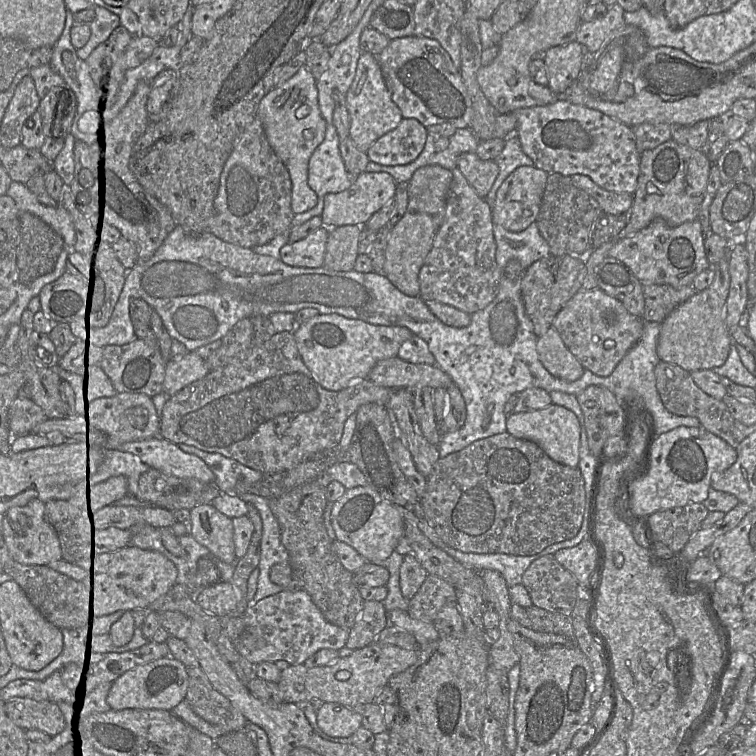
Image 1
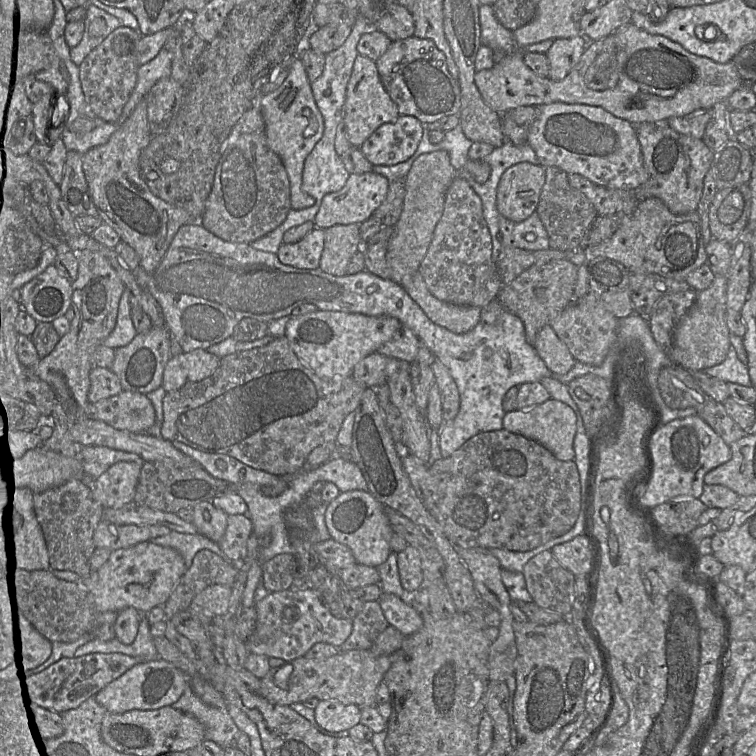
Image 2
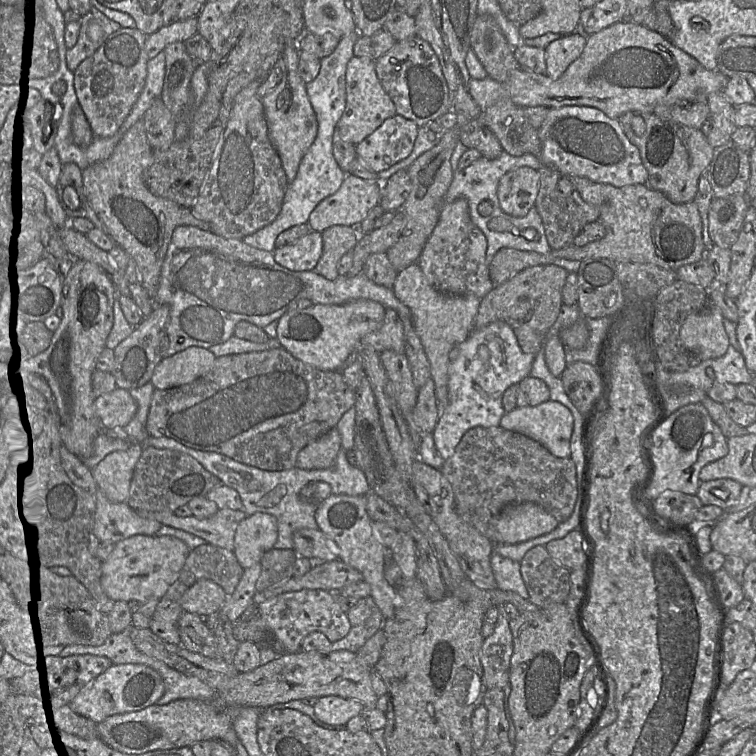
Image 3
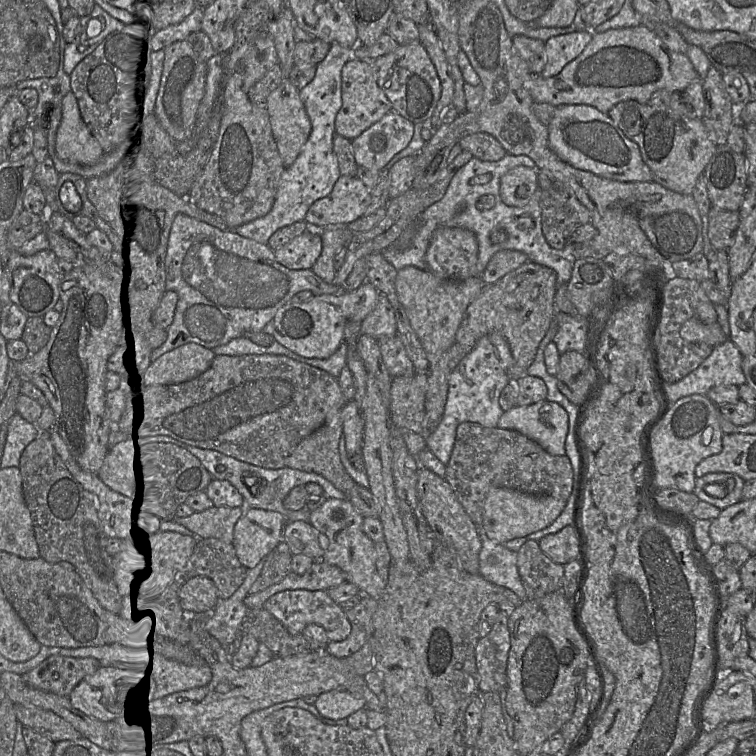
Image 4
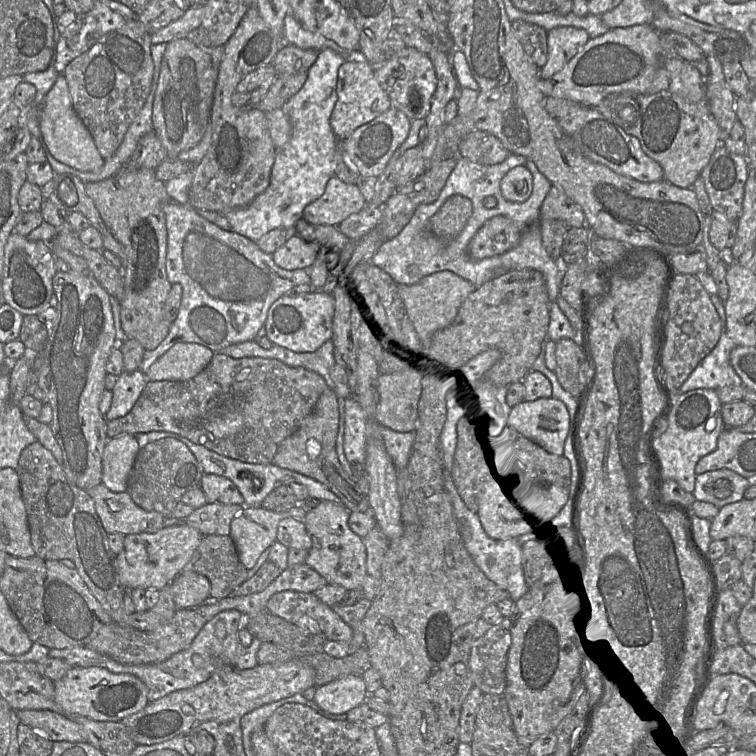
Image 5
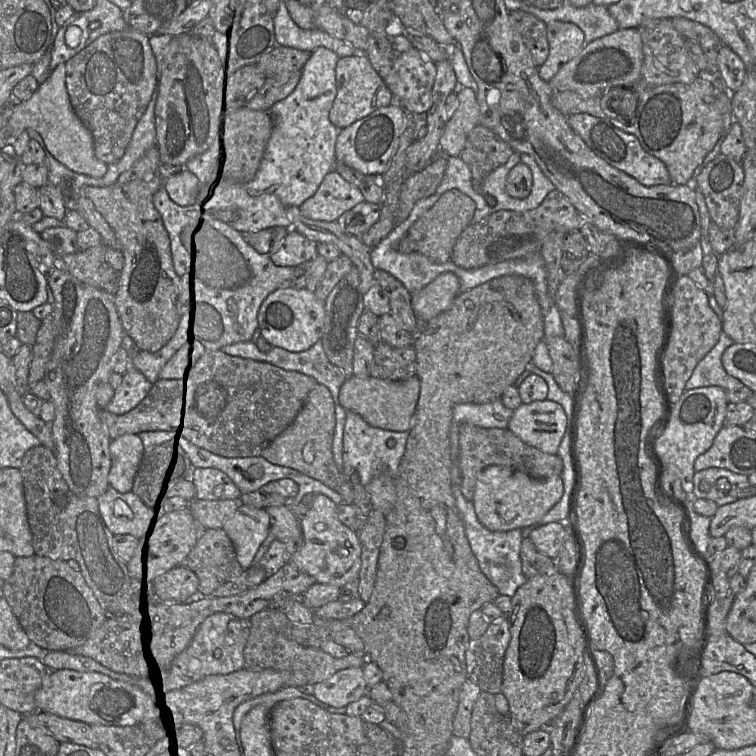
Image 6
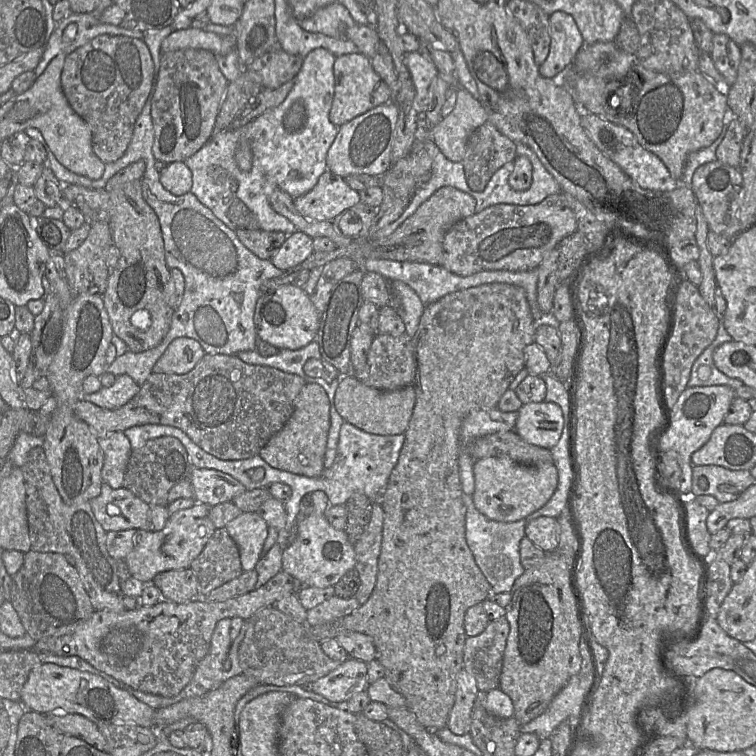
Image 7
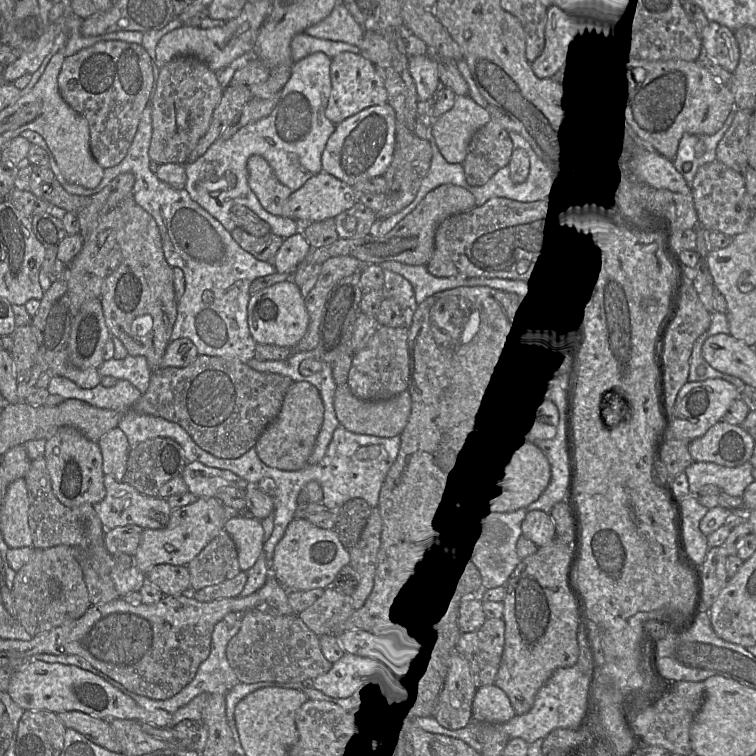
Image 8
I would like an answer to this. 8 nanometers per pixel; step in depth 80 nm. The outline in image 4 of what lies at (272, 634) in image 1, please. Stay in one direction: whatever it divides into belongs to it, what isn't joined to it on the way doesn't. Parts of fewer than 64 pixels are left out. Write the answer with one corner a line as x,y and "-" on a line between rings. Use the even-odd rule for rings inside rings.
304,589
280,591
269,597
263,608
276,618
291,635
300,635
310,624
322,627
329,641
344,640
351,631
345,610
332,600
327,591

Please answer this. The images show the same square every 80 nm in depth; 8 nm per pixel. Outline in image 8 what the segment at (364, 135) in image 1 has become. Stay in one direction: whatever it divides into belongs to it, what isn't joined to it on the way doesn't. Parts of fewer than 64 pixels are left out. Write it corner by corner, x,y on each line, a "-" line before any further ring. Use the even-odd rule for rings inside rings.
341,52
333,57
330,77
332,88
325,116
335,125
365,108
387,103
387,91
376,65
361,53

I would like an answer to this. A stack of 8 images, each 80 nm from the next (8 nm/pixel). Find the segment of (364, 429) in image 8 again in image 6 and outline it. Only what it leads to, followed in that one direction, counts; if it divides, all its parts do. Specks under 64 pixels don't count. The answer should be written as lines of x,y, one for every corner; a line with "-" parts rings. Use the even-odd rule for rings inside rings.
417,375
405,381
378,378
347,378
339,390
339,403
347,411
358,414
370,426
392,431
409,432
420,395

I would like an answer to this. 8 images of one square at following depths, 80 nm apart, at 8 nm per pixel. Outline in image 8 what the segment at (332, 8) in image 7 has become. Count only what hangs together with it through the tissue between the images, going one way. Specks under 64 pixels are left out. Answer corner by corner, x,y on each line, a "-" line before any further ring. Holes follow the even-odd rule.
339,2
327,17
305,32
321,39
346,42
362,50
365,28
356,22
346,5

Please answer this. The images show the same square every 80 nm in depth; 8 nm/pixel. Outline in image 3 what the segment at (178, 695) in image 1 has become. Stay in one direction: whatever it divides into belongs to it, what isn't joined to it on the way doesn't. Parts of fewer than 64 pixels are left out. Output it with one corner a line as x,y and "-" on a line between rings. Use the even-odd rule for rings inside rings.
113,664
80,690
72,701
72,707
78,714
100,723
109,716
157,704
164,690
164,681
155,669
144,664

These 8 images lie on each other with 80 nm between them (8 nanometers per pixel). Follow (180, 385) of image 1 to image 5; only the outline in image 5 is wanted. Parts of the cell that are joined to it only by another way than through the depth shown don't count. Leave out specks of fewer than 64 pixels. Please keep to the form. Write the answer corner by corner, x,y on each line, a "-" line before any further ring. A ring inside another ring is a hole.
178,342
160,356
146,373
148,381
188,381
198,375
215,352
194,342

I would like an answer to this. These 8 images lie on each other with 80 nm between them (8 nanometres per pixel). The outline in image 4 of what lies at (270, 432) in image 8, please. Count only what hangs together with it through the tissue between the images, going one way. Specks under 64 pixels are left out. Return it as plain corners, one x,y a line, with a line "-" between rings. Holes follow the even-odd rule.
340,413
329,415
326,422
315,432
304,438
286,460
285,467
321,475
338,490
343,492
354,508
363,517
379,516
376,499
367,488
356,484
344,469
338,452
340,438
343,435

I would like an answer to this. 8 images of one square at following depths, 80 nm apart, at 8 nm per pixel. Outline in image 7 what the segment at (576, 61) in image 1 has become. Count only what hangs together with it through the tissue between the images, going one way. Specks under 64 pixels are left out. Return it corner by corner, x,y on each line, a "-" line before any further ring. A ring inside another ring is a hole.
556,11
549,16
548,22
549,53
545,61
539,65
538,70
539,74
545,78
559,79
571,66
584,41
571,15

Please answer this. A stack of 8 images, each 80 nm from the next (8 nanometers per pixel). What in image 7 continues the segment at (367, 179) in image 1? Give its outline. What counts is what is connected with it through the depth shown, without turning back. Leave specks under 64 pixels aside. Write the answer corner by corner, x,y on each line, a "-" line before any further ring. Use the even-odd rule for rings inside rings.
324,172
308,193
294,199
296,210
307,219
329,221
360,202
360,194
342,177

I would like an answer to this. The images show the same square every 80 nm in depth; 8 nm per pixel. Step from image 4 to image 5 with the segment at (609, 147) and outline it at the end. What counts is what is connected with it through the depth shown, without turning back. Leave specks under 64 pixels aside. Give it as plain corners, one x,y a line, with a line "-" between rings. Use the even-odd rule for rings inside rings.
581,106
556,120
561,130
575,141
581,153
591,161
603,164
620,175
640,182
651,183
664,180
663,168
644,153
639,140
626,134
611,119
607,119
596,109

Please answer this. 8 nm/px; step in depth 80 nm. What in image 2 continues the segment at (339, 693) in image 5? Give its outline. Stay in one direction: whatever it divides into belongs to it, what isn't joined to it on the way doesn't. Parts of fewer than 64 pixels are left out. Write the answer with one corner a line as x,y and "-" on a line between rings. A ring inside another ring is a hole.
321,700
314,708
314,714
317,724
335,737
347,736
348,731
360,723
360,707
354,704
343,704
338,700

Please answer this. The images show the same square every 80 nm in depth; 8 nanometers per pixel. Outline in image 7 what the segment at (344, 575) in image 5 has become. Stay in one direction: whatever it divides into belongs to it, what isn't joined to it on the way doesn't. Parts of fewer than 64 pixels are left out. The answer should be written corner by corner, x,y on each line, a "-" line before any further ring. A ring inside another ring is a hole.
323,491
311,493
314,510
297,525
294,540
282,552
282,571
291,575
301,586
333,587
349,570
355,568
354,545
344,530
335,529
325,518
329,500

